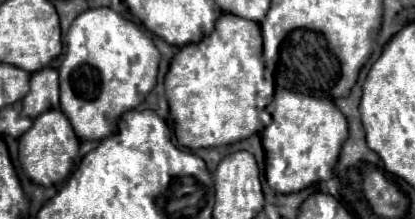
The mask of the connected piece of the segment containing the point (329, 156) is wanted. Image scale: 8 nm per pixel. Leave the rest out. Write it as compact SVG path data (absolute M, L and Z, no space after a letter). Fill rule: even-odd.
M277 88L266 108L273 121L261 133L265 149L265 177L277 193L295 193L313 183L327 181L347 139L347 119L331 99L315 99L303 93Z

